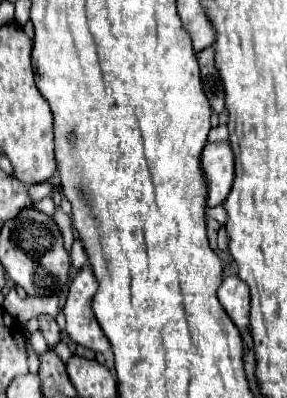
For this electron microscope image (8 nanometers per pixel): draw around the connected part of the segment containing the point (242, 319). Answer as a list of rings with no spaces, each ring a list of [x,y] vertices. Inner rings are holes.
[[[239,276],[223,278],[217,298],[239,330],[249,326],[249,286]]]

